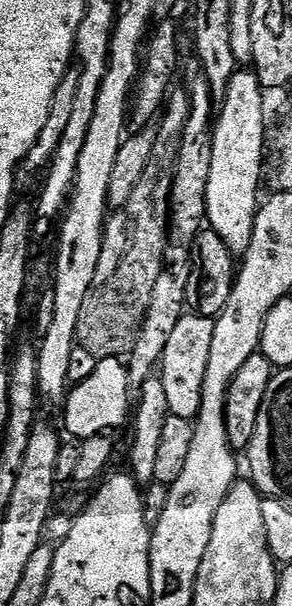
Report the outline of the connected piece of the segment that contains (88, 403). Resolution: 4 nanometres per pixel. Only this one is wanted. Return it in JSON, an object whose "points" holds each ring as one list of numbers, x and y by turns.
{"points":[[118,357,99,359,92,375,68,392,66,409,63,421,76,439,110,434,113,429,121,428,126,421,128,424,129,414,133,409,133,390,130,387,127,365]]}

